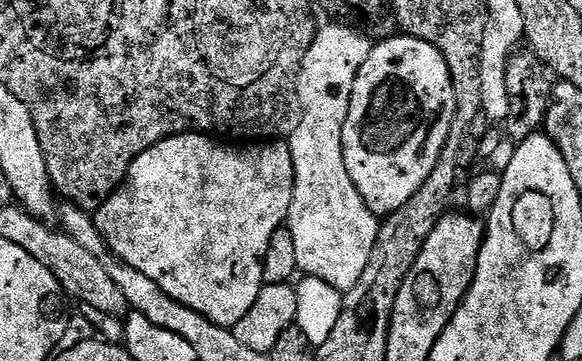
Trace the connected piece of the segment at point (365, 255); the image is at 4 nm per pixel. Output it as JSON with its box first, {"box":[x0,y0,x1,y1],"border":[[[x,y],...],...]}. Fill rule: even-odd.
{"box":[286,23,380,294],"border":[[[325,23],[304,64],[300,80],[303,100],[300,121],[287,141],[292,151],[294,188],[286,221],[293,236],[299,271],[304,276],[330,282],[341,294],[350,291],[354,282],[362,278],[380,229],[380,220],[366,206],[346,170],[342,150],[342,130],[346,126],[346,114],[350,114],[354,78],[362,62],[366,62],[373,41],[363,31],[344,24]]]}

